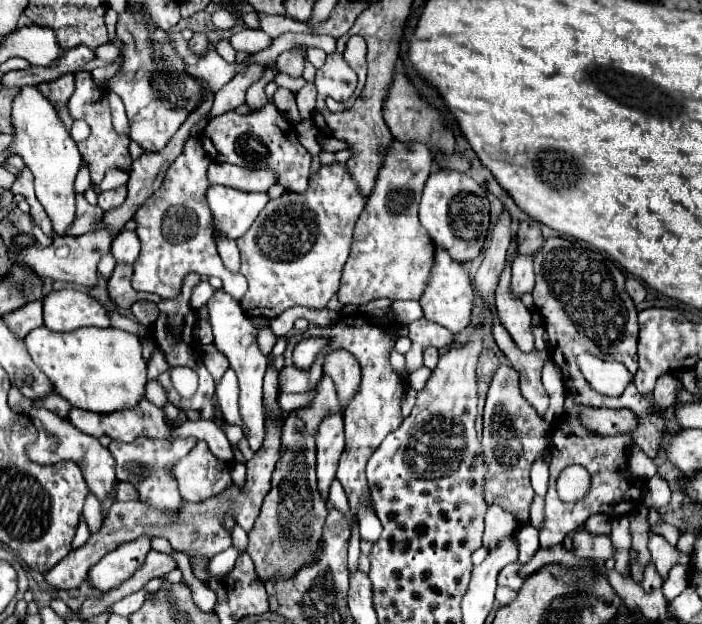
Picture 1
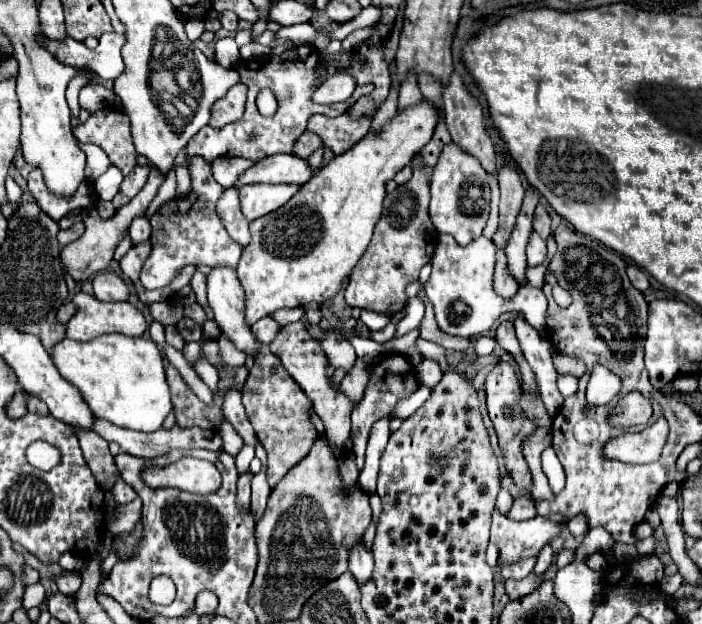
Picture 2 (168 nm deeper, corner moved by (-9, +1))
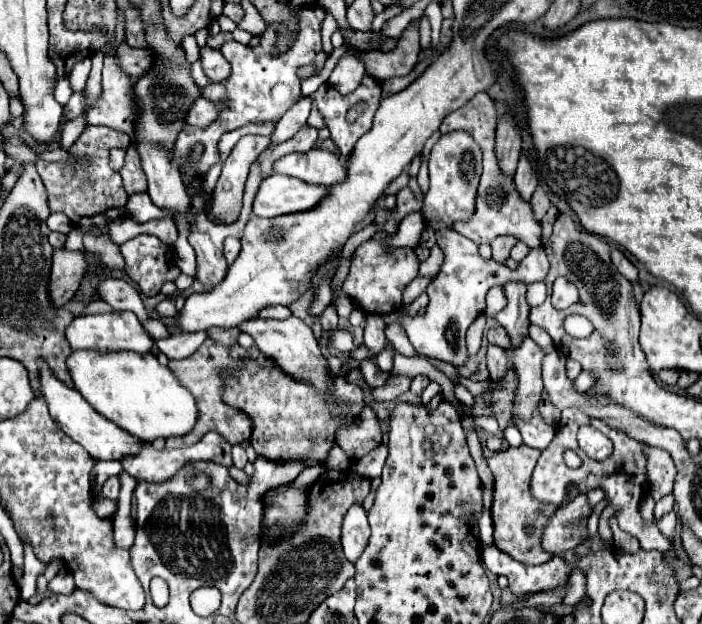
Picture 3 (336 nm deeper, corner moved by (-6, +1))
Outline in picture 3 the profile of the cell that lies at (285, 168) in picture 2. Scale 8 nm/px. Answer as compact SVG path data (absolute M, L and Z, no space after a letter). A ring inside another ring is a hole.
M311 148L309 152L287 154L275 162L277 174L287 174L311 184L335 186L347 178L347 168L341 158L325 148Z

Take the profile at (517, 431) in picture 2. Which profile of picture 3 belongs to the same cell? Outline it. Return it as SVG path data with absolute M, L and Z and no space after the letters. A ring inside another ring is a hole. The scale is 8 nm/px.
M489 346L487 348L487 368L489 368L489 378L491 380L501 380L507 372L507 354L499 346Z

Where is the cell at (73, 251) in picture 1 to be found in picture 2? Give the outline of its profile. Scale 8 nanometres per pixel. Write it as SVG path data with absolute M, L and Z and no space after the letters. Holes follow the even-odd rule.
M96 274L94 276L94 296L104 302L116 302L116 300L126 300L128 298L128 288L126 284L116 276L116 274Z

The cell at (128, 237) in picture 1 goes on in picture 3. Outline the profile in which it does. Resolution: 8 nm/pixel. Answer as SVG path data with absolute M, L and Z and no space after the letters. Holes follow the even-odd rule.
M143 192L143 194L131 194L131 196L129 196L127 212L129 212L131 218L135 218L135 220L139 220L139 222L147 222L147 220L151 220L151 218L165 218L165 216L167 216L167 212L161 210L161 208L157 208L157 206L151 202L149 194L145 194L145 192Z

